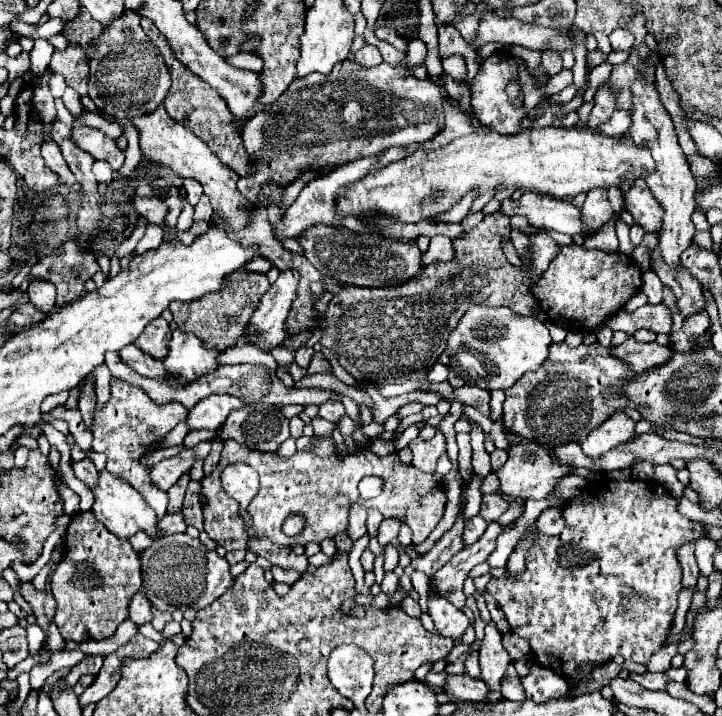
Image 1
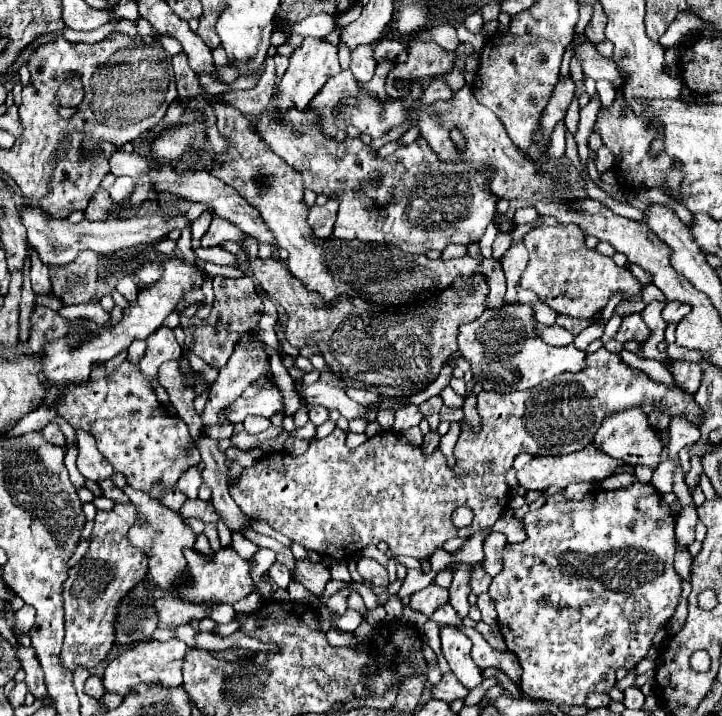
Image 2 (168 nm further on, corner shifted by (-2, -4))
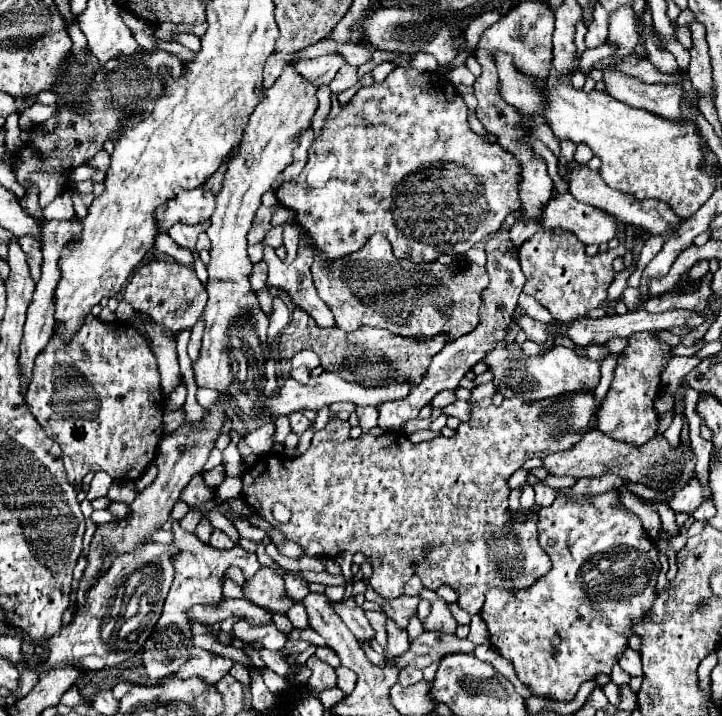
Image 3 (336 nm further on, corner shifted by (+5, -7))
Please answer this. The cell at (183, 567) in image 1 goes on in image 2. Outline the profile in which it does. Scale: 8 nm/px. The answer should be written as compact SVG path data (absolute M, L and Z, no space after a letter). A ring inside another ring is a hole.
M221 547L221 551L213 557L201 555L197 549L185 549L185 559L189 565L189 585L181 585L181 589L173 589L173 595L185 601L193 603L237 603L243 599L253 587L253 579L249 577L249 565L245 559L241 559L231 547Z

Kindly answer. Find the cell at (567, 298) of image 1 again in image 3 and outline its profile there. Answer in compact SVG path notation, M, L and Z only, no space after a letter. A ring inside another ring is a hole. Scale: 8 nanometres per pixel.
M630 225L625 234L626 242L617 248L596 256L588 256L584 252L584 244L572 232L566 230L536 232L530 240L526 240L520 246L518 252L518 260L526 276L524 292L530 294L536 302L540 302L544 308L548 308L552 318L558 322L572 322L574 318L584 316L588 310L600 308L614 280L612 270L614 258L624 256L627 250L632 251L635 237L644 235L644 230L639 226Z

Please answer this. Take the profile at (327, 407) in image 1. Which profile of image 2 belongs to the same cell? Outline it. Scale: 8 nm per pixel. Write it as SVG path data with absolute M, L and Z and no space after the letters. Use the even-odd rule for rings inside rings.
M313 405L313 407L309 407L309 419L315 425L321 425L321 423L325 423L329 419L329 409L321 407L321 405Z

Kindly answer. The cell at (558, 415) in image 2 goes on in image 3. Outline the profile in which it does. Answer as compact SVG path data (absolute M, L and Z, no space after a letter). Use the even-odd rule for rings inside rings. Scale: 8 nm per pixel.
M578 392L532 404L506 398L502 406L472 408L472 418L460 424L454 438L438 436L420 444L412 444L404 432L386 432L378 438L360 434L360 438L352 440L348 436L348 422L342 422L334 414L330 416L328 424L314 434L310 448L302 456L262 456L250 470L242 474L242 494L246 504L252 506L256 514L284 532L286 540L300 544L308 556L336 558L340 552L364 554L374 568L370 578L372 588L382 598L390 600L402 596L404 584L414 572L418 572L422 584L430 590L444 584L450 586L458 594L456 604L474 616L480 614L484 594L490 588L530 588L530 584L550 572L550 558L538 544L538 514L530 514L524 522L518 522L508 508L510 488L506 484L528 458L546 458L578 444L590 430L588 422L592 412L594 394L590 392ZM514 410L524 418L534 418L536 422L512 422ZM276 502L282 502L292 510L292 520L288 524L274 520L272 506ZM424 546L430 546L428 556L424 554ZM412 562L416 562L416 568Z

